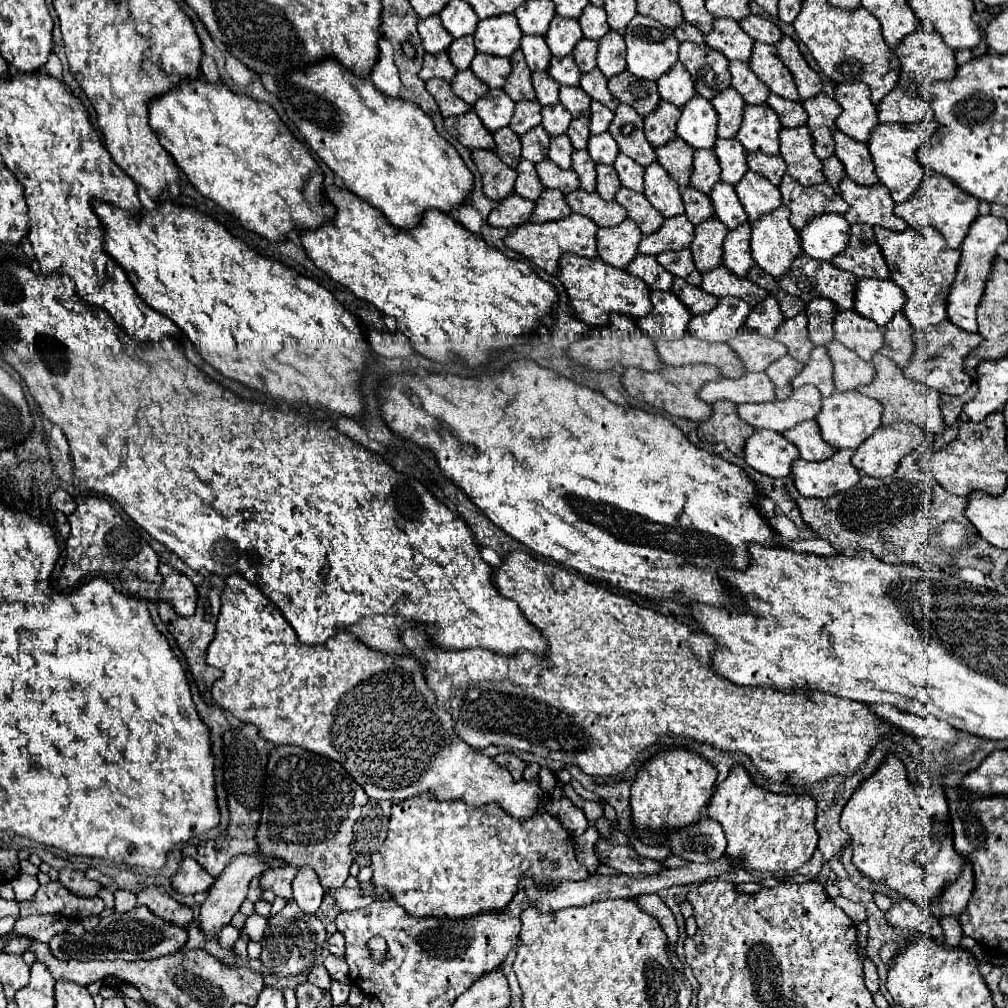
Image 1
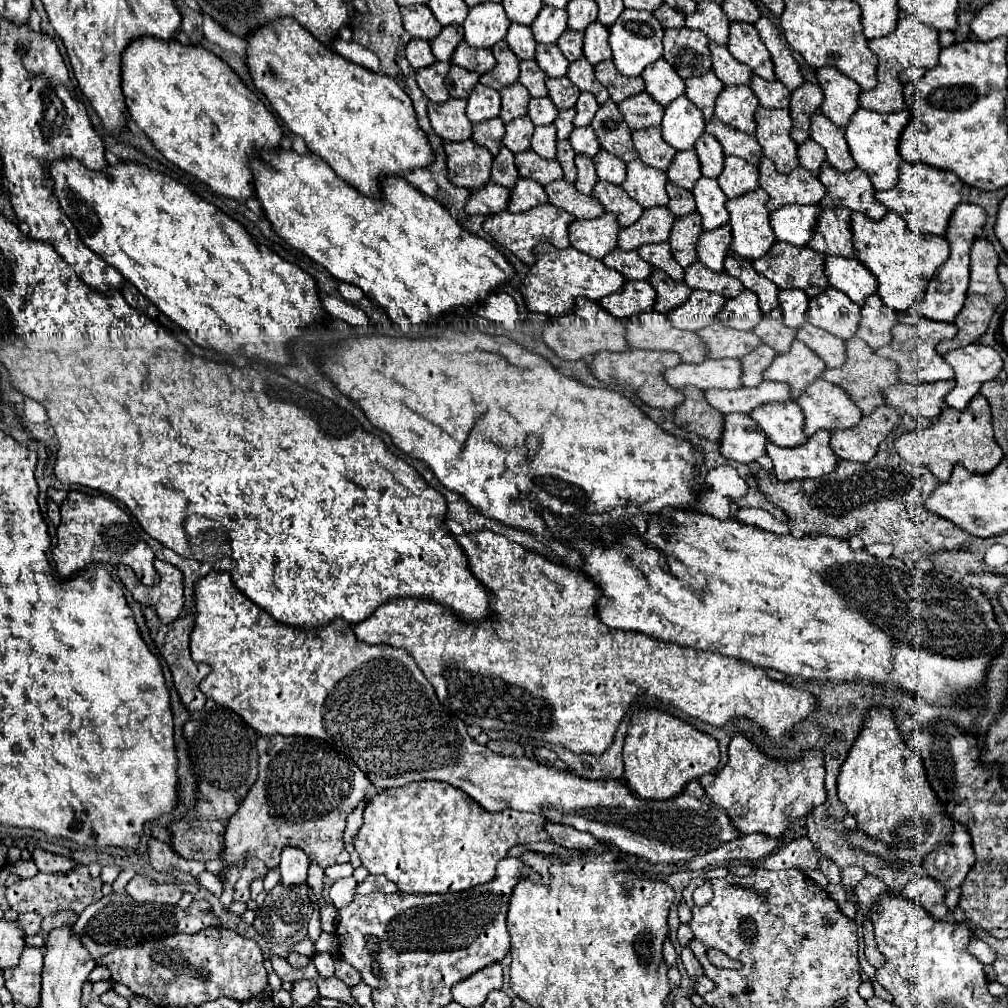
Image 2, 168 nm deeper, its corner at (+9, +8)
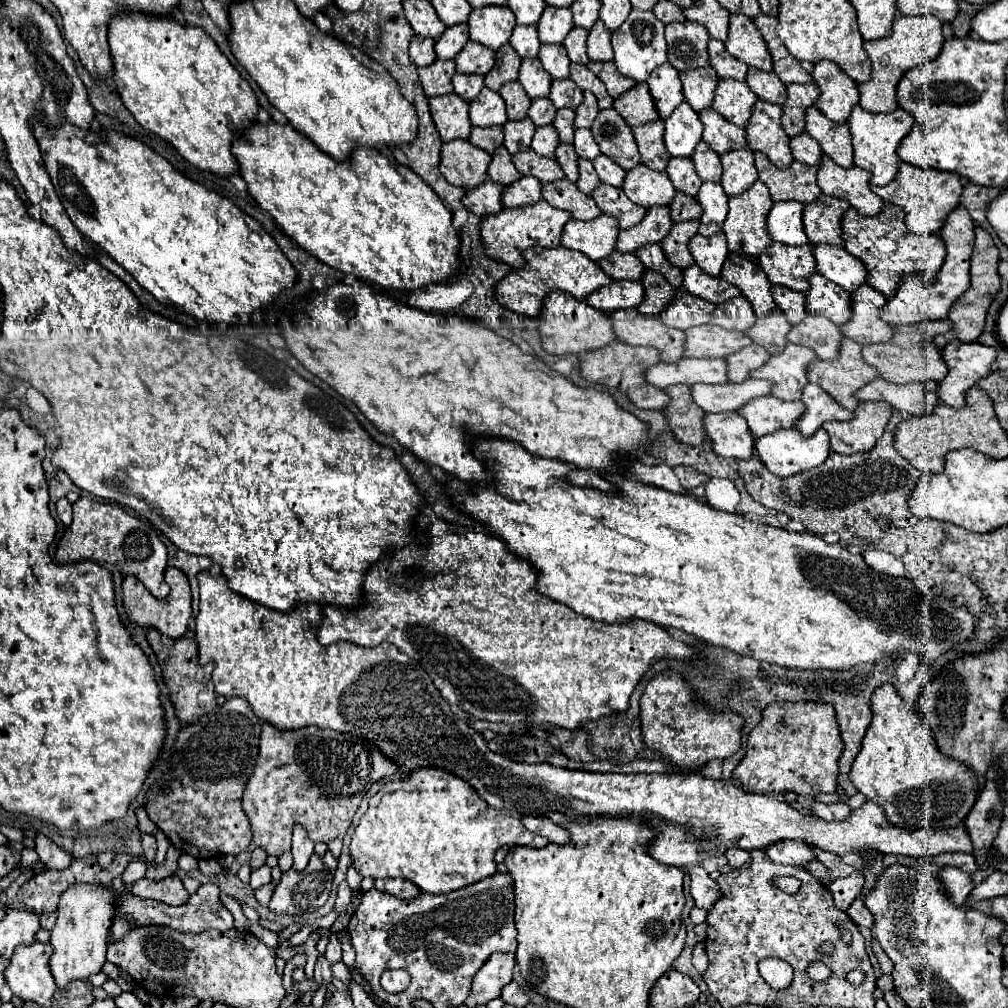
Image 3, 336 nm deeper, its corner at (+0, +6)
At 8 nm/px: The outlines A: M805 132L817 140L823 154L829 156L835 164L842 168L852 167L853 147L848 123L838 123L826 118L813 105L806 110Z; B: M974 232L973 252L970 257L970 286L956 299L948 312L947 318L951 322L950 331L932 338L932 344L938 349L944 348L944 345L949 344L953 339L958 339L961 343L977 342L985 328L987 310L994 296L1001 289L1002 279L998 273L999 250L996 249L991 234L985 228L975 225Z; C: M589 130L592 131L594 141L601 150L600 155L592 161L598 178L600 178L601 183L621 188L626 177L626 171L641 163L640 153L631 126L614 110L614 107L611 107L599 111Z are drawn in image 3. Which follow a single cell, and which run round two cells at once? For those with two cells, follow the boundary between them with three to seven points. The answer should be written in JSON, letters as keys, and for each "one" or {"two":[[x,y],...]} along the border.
{"A":"one","B":"one","C":{"two":[[600,153],[607,155],[627,170]]}}

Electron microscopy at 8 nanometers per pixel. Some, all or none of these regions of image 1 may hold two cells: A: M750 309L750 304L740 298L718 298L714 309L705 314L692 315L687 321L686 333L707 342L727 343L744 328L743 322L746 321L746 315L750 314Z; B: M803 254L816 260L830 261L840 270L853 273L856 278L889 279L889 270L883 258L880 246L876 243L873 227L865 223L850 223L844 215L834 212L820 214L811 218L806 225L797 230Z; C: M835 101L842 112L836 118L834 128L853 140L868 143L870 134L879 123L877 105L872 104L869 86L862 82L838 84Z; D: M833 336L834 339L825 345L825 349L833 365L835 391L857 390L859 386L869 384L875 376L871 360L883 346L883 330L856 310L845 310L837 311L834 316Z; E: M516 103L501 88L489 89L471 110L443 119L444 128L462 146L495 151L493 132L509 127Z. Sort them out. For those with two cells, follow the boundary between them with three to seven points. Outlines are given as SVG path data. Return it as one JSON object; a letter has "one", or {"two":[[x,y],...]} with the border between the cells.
{"A":"one","B":{"two":[[850,225],[849,238],[845,248],[828,260]]},"C":"one","D":{"two":[[834,339],[852,350],[870,362]]},"E":{"two":[[472,107],[481,123],[492,133]]}}

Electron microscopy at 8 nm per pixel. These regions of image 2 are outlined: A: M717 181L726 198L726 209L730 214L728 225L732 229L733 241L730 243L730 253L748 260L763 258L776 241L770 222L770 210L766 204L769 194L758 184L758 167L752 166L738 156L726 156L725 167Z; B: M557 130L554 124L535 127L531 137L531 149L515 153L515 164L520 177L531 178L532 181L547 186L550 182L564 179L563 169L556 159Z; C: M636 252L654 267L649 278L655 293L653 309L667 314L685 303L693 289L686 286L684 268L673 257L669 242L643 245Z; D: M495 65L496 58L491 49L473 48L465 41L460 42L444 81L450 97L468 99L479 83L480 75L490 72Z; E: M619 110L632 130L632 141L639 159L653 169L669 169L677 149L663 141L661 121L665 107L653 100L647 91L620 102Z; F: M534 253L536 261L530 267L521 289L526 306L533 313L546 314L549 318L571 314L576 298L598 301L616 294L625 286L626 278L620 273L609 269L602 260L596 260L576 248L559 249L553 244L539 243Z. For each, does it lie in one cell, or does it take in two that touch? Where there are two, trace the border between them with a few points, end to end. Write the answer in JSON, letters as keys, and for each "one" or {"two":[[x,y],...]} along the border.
{"A":{"two":[[759,188],[743,193],[728,199]]},"B":{"two":[[531,149],[540,157],[555,159]]},"C":{"two":[[654,268],[661,269],[670,277],[683,281]]},"D":{"two":[[452,63],[475,71],[479,75]]},"E":{"two":[[659,125],[643,127],[632,132]]},"F":"one"}

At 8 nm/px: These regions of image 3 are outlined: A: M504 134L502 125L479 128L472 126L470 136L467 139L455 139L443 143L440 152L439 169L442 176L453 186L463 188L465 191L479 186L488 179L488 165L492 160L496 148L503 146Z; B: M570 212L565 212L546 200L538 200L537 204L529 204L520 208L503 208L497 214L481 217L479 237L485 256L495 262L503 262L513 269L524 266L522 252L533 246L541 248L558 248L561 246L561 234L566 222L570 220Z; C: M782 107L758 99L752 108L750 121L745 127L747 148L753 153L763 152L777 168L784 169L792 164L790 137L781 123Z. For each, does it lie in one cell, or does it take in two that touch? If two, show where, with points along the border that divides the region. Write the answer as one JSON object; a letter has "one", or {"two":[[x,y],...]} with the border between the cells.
{"A":{"two":[[467,138],[472,144],[490,154]]},"B":"one","C":"one"}

